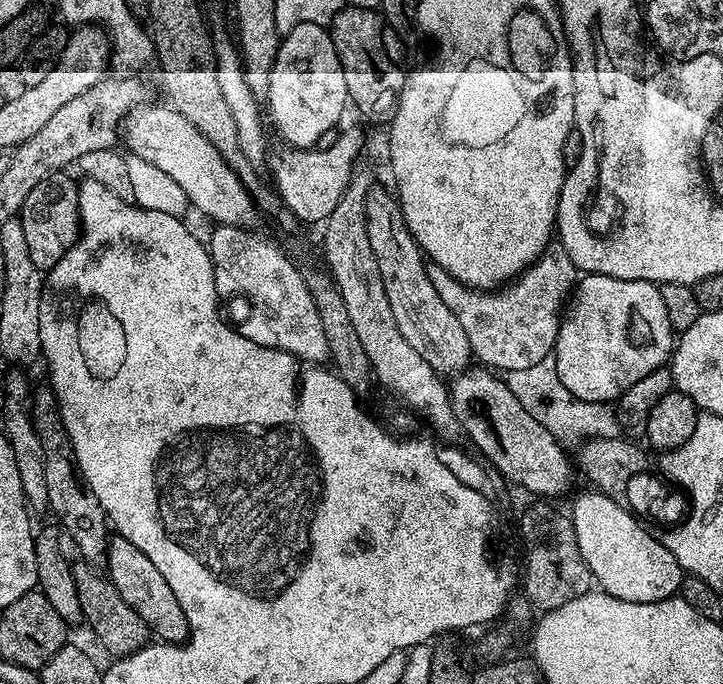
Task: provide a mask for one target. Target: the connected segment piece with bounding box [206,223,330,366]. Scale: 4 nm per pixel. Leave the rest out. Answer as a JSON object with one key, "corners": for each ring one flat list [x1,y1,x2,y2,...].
{"corners":[[217,223,213,228,206,247,212,256,216,299,226,313,227,323,258,346,288,352,312,366,323,365,330,356,326,330,294,260,274,241,259,236,259,231,235,224]]}

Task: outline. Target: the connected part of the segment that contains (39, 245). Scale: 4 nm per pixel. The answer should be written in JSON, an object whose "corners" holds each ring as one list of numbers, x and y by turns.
{"corners":[[62,171,42,178,42,182,38,182,34,190,30,190,30,195,20,208,18,218,26,233,30,259,34,261,34,266,41,270,53,268,80,239,80,185,68,175,67,171]]}

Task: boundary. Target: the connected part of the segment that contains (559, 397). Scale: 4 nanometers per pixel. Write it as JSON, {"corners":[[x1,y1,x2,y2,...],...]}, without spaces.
{"corners":[[555,359,543,360,526,370,514,370,507,373,506,379,510,390,514,390,514,398,522,402,522,407,530,413,530,418,542,422,542,426,546,426,546,430,550,430,550,434,554,434,561,442,583,442,598,438,615,440,621,435,615,407,611,403,599,404,574,398,574,394,562,386,562,378,558,378]]}

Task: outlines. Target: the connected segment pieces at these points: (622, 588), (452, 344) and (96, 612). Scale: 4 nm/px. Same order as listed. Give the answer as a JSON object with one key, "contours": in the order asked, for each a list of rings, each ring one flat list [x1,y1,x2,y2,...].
{"contours":[[[595,490,588,491,577,498,576,505,570,511,570,519,582,558,587,562,592,572,593,581,598,585,599,591,610,594,614,598,622,598,626,602,662,602,677,595,686,573,678,566,678,558,662,546,662,542,656,539,651,531,648,532,623,508,619,499,605,496,604,493]],[[373,183,366,202,366,230,370,234,370,250,378,258,378,271,382,273,382,286,386,286,386,298,390,298,390,310,394,310,394,322,402,330,402,338,430,362,435,372,457,374,473,363,472,346,462,322,454,316,454,310,442,302,434,282,428,277,429,265,420,251,420,245,410,234,406,218,400,209,399,199,391,187,383,188]],[[76,562,72,564,72,573,74,586,78,586,78,602,82,602,82,614,87,627,92,627,93,634,100,639,100,644,109,652,109,657,133,656,138,649,149,643,150,633,146,622,142,622,142,618,134,614,130,606,126,606,122,594,118,594,111,580,102,574,97,565]]]}

